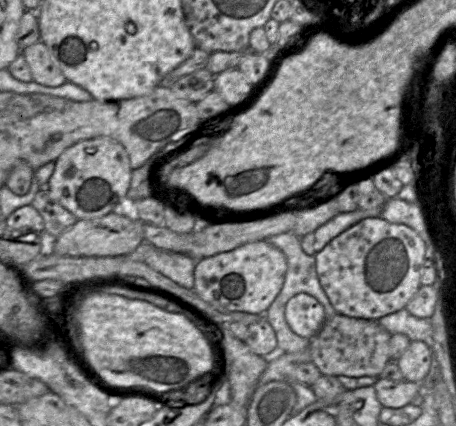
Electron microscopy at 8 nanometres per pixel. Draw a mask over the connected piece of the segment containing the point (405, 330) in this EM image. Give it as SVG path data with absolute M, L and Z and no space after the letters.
M403 308L397 312L379 318L378 323L389 333L402 333L411 341L422 341L432 350L433 348L433 327L429 319L418 318Z

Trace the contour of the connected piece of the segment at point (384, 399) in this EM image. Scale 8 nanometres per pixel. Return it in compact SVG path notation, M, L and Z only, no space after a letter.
M378 378L373 385L376 396L383 407L401 408L409 404L420 390L421 383L412 381L392 381Z

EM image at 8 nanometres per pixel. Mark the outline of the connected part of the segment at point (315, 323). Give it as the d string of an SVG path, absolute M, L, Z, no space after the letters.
M298 293L285 306L285 319L297 335L311 339L326 321L324 306L307 293Z

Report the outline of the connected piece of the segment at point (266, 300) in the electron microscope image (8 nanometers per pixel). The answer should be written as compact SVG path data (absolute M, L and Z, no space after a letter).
M259 240L197 260L193 289L215 308L265 314L282 289L286 271L284 253L268 240Z

